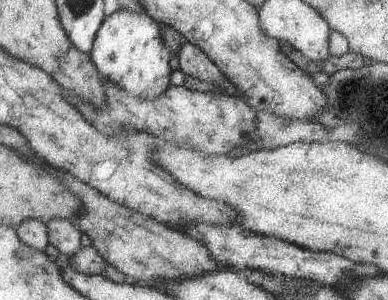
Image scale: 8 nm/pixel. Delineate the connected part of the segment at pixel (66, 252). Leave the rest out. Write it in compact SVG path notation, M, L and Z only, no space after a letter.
M55 220L48 224L49 242L60 252L61 258L68 260L78 254L82 248L80 238L82 231L70 220Z

